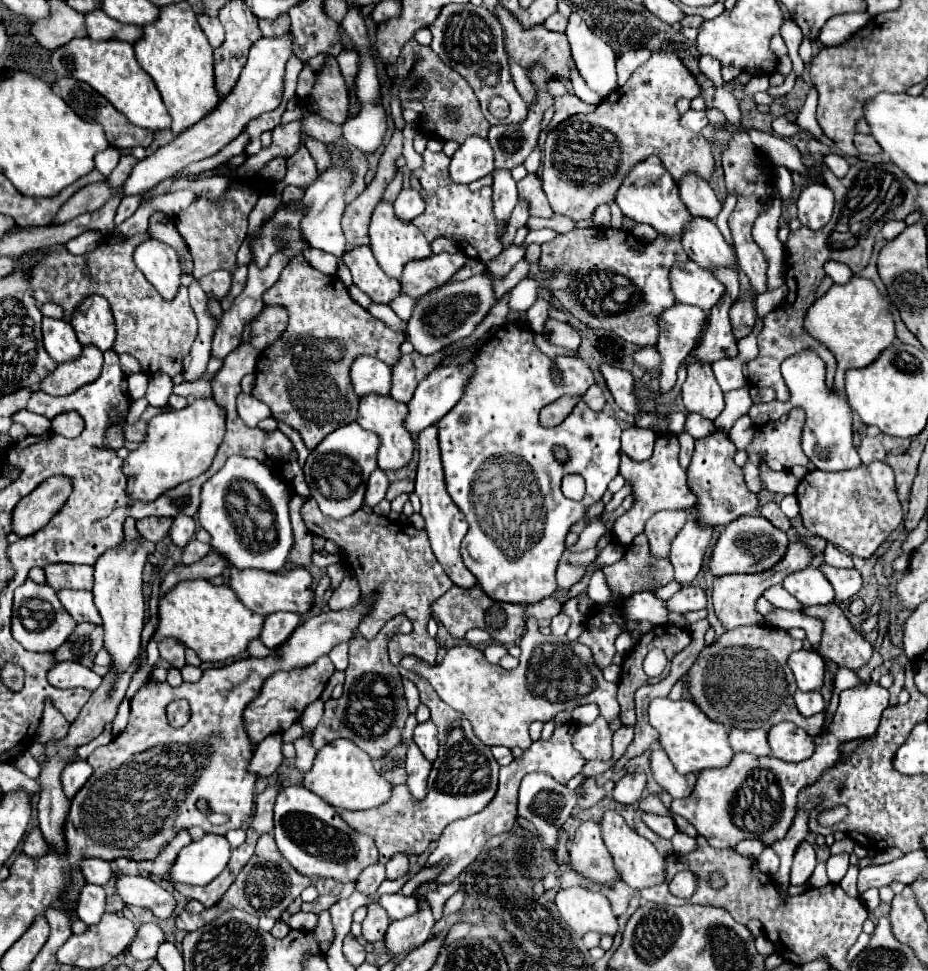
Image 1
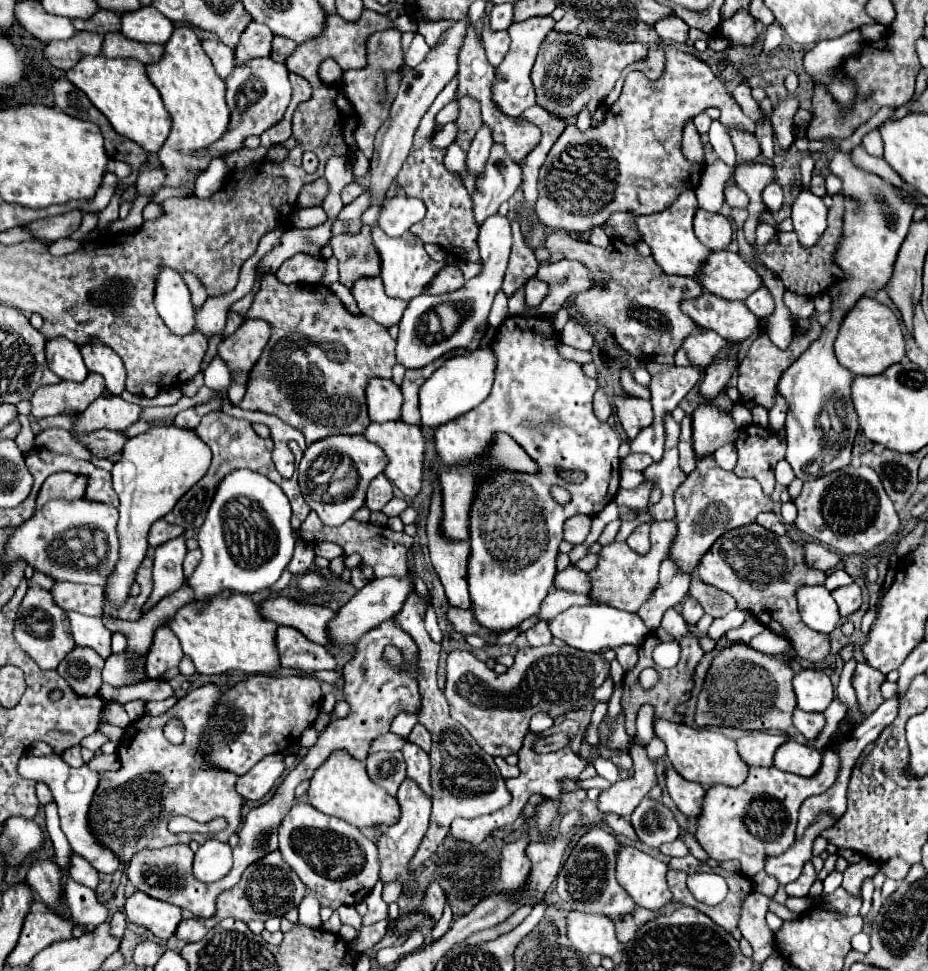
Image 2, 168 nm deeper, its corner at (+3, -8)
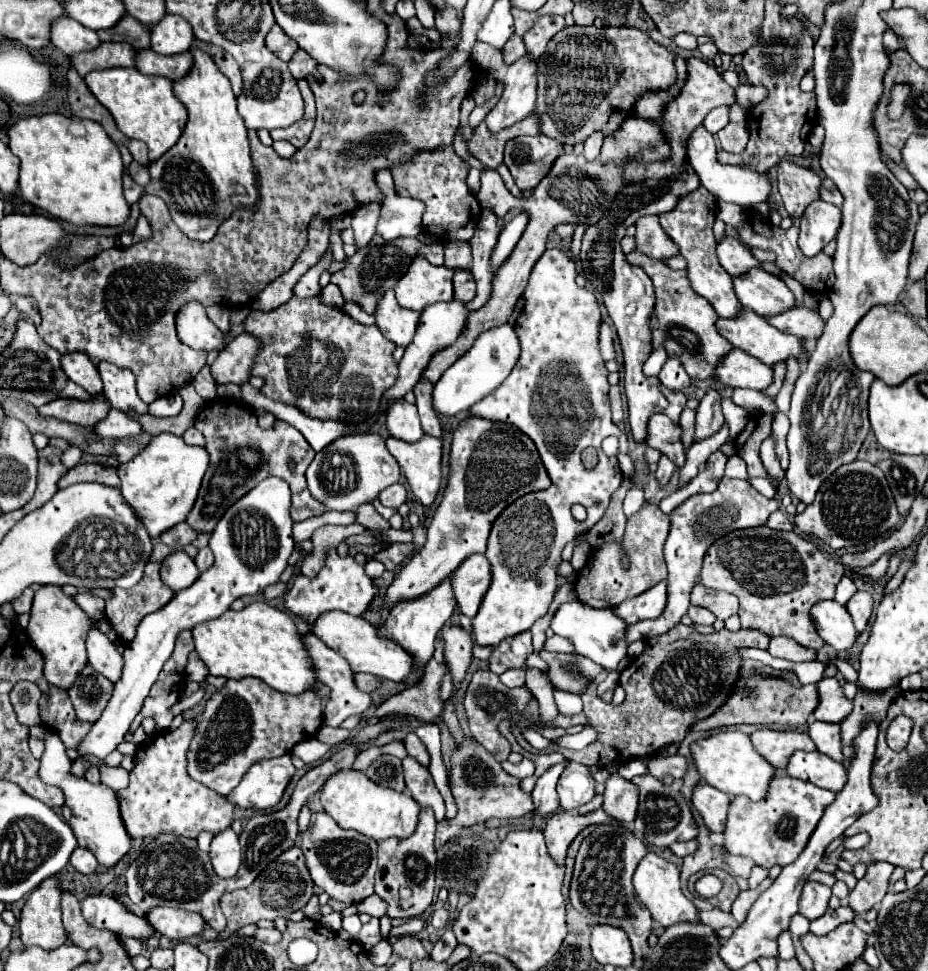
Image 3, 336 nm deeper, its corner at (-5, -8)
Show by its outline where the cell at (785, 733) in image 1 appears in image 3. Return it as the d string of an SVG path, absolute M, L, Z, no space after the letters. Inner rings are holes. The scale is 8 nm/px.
M795 752L785 768L785 774L797 780L811 782L819 788L839 792L847 784L847 770L843 764L831 760L821 752Z

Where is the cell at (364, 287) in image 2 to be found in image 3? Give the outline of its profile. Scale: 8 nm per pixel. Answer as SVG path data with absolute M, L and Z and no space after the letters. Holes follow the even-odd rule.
M389 290L375 312L377 318L377 328L383 332L387 340L391 340L395 346L407 348L413 342L417 324L419 324L419 312L401 308L395 300L395 292Z

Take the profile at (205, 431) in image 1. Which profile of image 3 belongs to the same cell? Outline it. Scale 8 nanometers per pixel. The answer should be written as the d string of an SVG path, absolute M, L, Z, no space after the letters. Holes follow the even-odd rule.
M173 434L155 436L145 450L125 464L119 464L121 492L129 506L135 510L151 538L159 538L165 530L179 522L185 522L191 506L195 504L203 474L209 466L209 454L205 448L189 446L183 438Z

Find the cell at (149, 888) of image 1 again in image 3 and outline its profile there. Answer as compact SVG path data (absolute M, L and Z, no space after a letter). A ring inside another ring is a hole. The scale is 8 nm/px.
M153 908L149 910L147 918L157 932L161 932L163 936L175 942L187 940L191 936L199 936L205 928L205 922L199 914L179 908Z

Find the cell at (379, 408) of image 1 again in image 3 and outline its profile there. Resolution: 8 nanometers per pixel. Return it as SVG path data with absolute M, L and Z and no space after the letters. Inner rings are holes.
M423 436L419 442L399 442L399 438L387 438L387 448L403 468L413 494L423 506L431 506L441 488L441 454L443 444L439 438Z

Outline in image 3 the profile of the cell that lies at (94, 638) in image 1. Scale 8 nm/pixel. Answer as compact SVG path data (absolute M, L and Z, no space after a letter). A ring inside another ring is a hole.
M89 664L79 674L75 686L69 690L75 714L79 720L95 724L103 714L109 698L113 694L113 684L97 674Z

